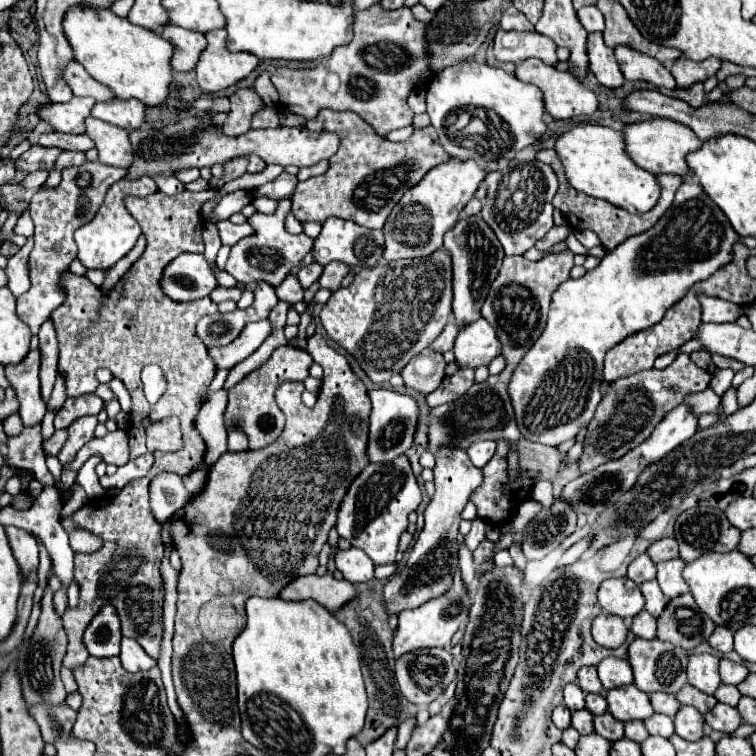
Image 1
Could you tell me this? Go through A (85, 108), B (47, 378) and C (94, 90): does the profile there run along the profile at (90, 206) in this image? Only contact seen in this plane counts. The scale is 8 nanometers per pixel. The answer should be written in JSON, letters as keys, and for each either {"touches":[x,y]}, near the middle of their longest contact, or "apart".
{"A":"apart","B":{"touches":[40,325]},"C":"apart"}

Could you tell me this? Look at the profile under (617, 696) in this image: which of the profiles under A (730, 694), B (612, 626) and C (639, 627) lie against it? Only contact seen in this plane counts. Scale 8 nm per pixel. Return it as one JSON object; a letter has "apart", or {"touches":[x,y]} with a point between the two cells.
{"A":"apart","B":"apart","C":"apart"}

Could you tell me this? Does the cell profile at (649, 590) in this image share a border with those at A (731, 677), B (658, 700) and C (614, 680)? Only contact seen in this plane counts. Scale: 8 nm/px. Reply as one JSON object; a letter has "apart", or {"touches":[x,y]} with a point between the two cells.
{"A":"apart","B":"apart","C":"apart"}

